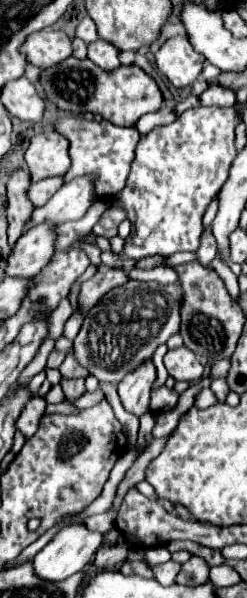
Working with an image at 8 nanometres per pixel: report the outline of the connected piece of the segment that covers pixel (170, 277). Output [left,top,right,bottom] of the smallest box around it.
[128,266,178,286]

